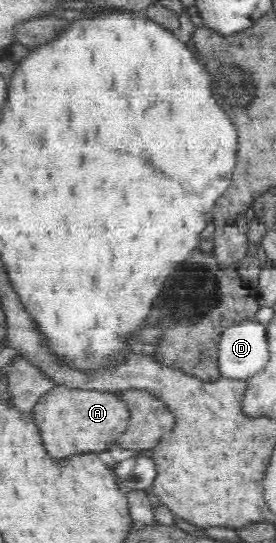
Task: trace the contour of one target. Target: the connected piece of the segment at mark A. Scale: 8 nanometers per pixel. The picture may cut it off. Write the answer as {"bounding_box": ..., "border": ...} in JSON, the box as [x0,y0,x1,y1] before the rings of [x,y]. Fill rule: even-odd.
{"bounding_box":[30,385,129,461],"border":[[[55,385],[34,403],[31,413],[30,419],[40,431],[48,457],[54,461],[110,449],[110,445],[119,443],[118,439],[129,425],[128,408],[118,396],[98,390],[73,390]]]}

